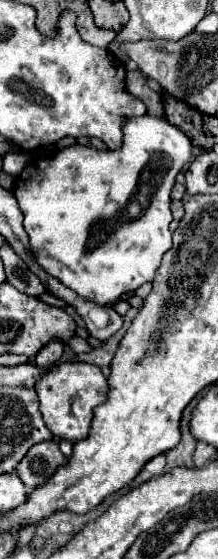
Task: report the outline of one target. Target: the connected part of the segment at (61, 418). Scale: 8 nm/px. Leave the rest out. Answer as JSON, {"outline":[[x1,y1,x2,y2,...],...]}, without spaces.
{"outline":[[60,362,52,366,50,370,44,370,38,384,36,394,40,400,40,412,44,416,46,426,50,432,68,442,78,442,88,436,90,422,92,422,92,410,106,402,106,378,100,368,84,362]]}

